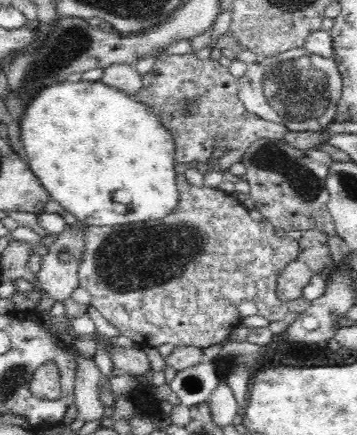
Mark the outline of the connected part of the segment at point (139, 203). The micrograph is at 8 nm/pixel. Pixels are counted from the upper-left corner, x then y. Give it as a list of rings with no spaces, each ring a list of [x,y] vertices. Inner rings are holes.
[[[92,81],[62,82],[40,91],[35,99],[30,101],[26,108],[26,115],[18,121],[21,129],[21,140],[26,149],[26,162],[34,175],[41,183],[41,187],[49,193],[49,197],[60,202],[62,208],[72,212],[76,220],[86,222],[87,226],[108,227],[115,224],[142,223],[148,219],[162,219],[163,216],[171,215],[180,202],[179,189],[176,183],[176,160],[175,160],[175,140],[169,135],[168,130],[157,120],[156,116],[138,102],[132,96],[106,86],[104,83]]]

